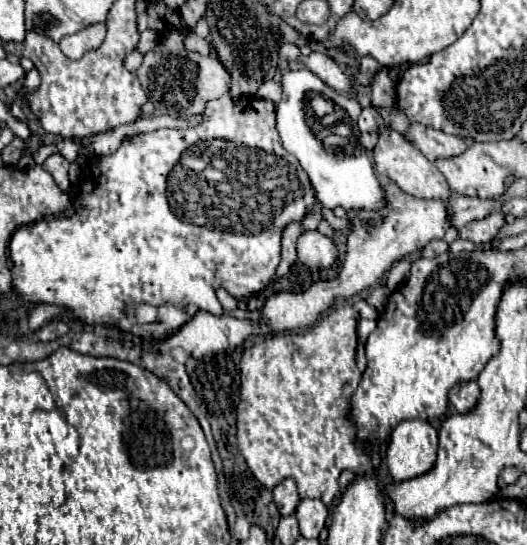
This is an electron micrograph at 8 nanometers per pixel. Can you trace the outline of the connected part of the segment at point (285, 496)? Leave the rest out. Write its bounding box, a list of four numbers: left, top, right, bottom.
[274,478,300,516]

